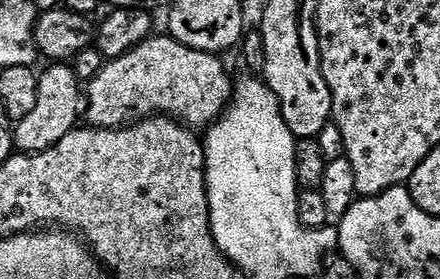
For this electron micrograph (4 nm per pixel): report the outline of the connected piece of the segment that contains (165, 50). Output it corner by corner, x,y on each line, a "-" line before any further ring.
169,34
152,35
121,58
108,60
85,88
85,120
93,128
125,128
149,116
169,116
192,130
206,130
222,116
231,102
233,76
227,73
218,55
193,50

